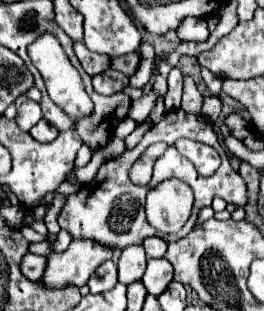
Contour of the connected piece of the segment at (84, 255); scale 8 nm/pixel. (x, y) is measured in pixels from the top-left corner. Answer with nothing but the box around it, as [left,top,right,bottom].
[42,239,112,287]

